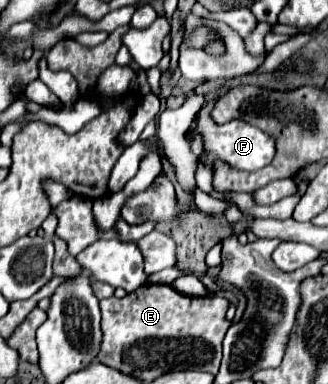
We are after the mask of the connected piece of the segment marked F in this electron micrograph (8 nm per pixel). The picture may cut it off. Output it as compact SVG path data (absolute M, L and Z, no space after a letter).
M214 101L206 103L200 113L198 113L198 121L196 121L196 129L202 133L204 139L204 151L200 161L204 165L208 165L212 169L214 159L222 159L226 163L230 163L232 167L244 169L244 171L258 171L262 167L266 167L272 159L274 159L274 141L270 139L270 135L258 131L254 125L250 125L242 120L232 120L226 125L216 125L210 119L210 107L214 105Z

